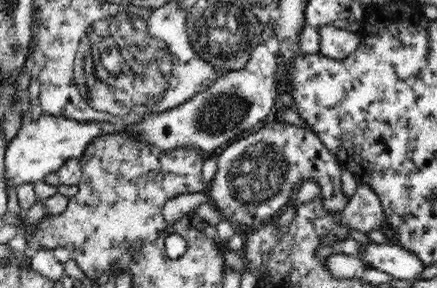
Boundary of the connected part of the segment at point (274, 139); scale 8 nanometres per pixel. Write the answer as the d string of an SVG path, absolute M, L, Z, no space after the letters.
M280 120L269 124L254 134L242 137L216 154L216 175L207 191L211 203L224 220L234 225L254 226L272 221L272 215L286 205L292 191L307 180L316 180L322 189L322 204L328 211L340 212L350 196L343 193L341 164L336 154L328 150L312 130L292 126Z

